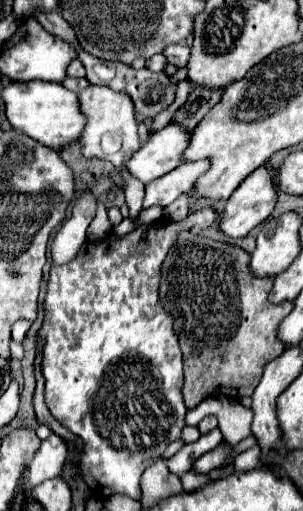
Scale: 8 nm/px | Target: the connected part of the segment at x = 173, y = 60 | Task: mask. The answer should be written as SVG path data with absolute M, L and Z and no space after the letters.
M171 44L163 50L163 56L167 58L169 64L175 64L177 68L185 66L187 64L187 58L189 58L189 48L183 46L183 44Z

